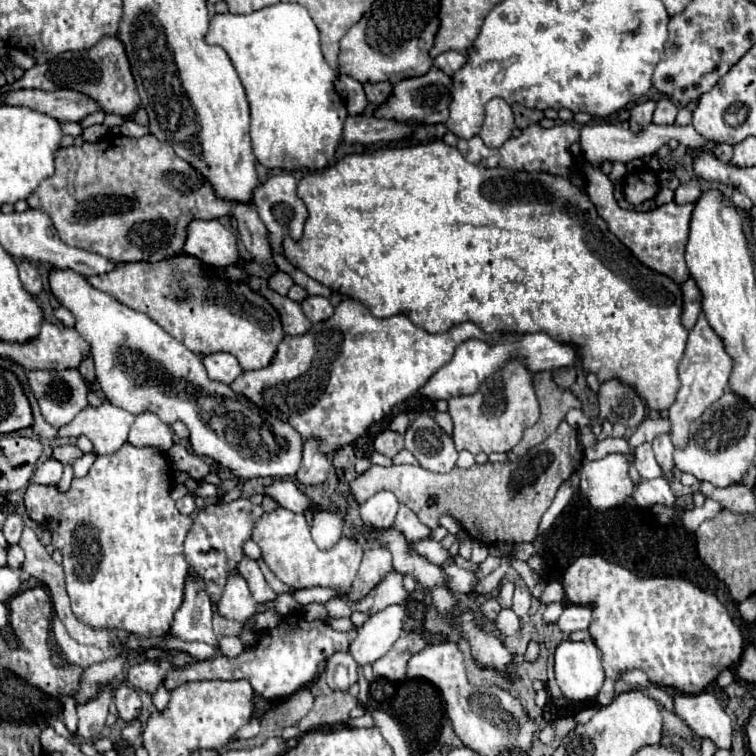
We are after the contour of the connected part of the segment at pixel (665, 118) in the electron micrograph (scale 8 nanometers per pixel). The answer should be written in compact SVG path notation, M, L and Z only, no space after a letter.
M659 99L655 115L653 115L653 123L657 123L657 125L673 125L675 117L677 117L677 111L679 111L679 107L671 99Z

